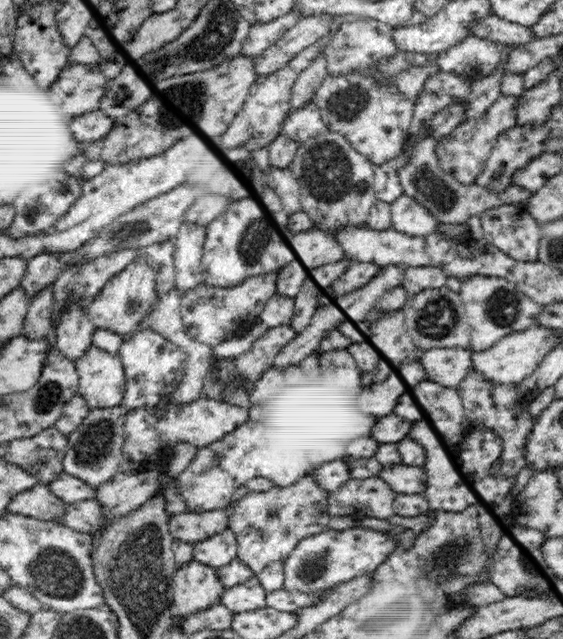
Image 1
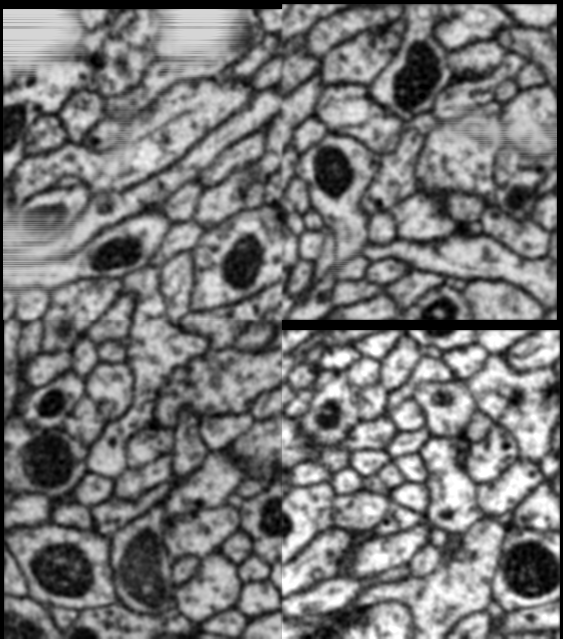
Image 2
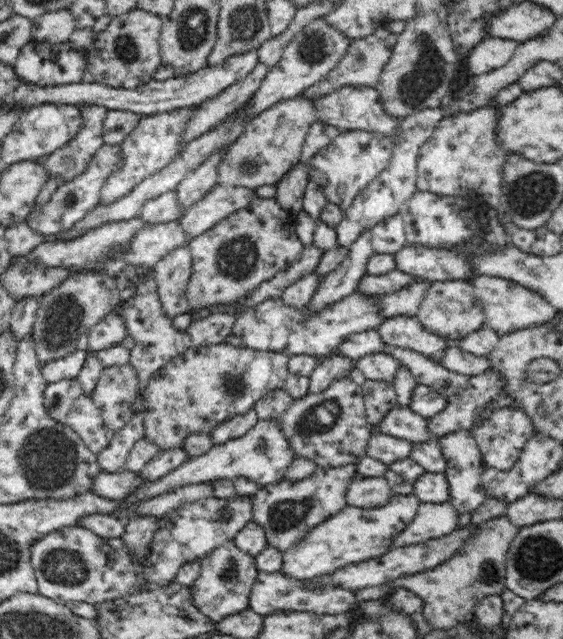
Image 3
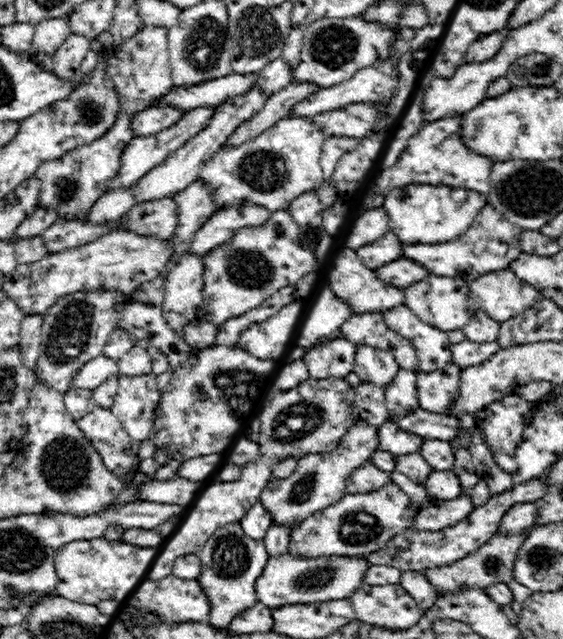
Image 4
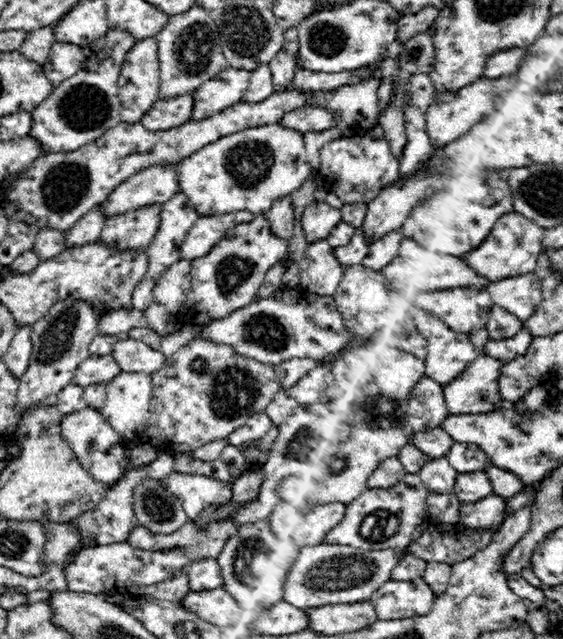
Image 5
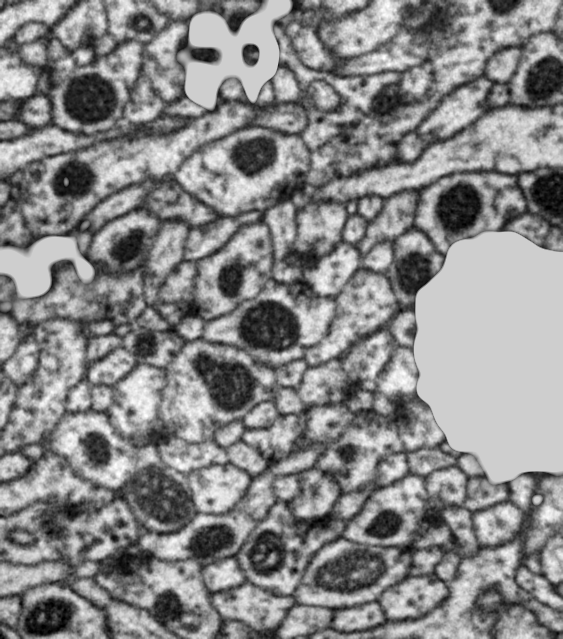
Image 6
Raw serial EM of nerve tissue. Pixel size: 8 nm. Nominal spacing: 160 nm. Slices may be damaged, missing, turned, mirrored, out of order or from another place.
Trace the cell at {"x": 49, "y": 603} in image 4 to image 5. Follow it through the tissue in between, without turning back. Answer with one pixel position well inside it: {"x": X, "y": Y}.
{"x": 102, "y": 631}

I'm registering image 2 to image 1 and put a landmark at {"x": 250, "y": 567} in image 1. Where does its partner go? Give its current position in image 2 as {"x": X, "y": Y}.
{"x": 247, "y": 572}

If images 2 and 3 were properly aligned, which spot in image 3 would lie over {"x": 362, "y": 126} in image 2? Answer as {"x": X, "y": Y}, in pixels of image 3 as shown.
{"x": 368, "y": 122}

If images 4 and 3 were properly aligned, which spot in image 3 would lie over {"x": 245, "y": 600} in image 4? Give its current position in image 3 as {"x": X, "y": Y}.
{"x": 254, "y": 606}

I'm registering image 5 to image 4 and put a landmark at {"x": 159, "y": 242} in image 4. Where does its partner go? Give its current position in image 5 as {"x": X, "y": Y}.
{"x": 149, "y": 241}

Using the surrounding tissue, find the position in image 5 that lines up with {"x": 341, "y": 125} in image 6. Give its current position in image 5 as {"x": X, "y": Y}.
{"x": 339, "y": 129}

